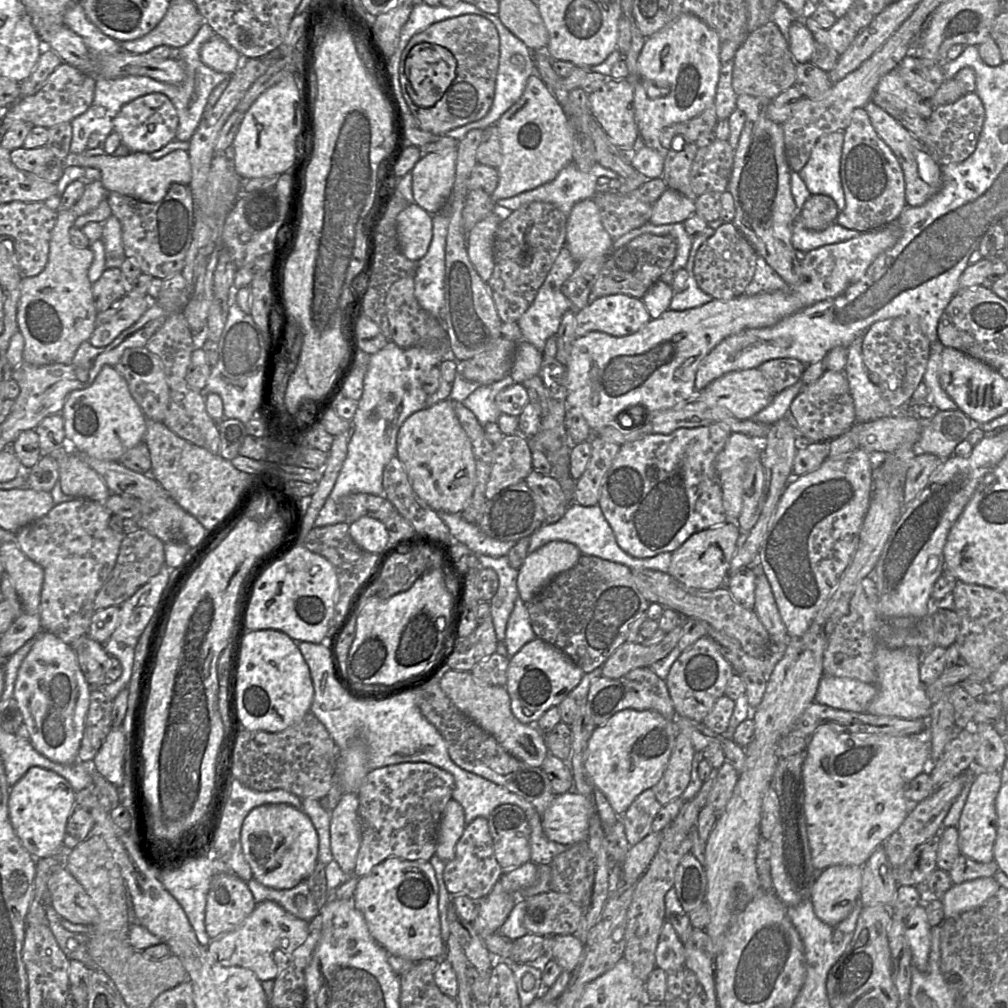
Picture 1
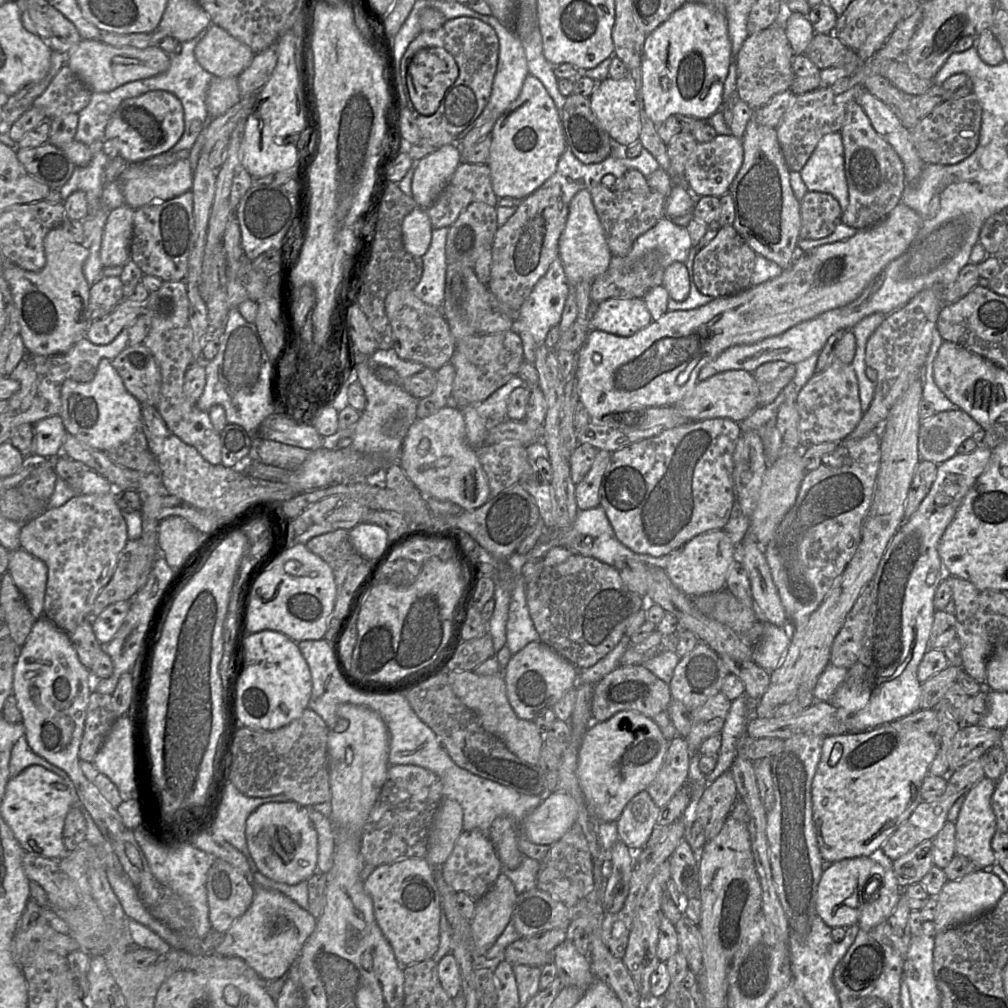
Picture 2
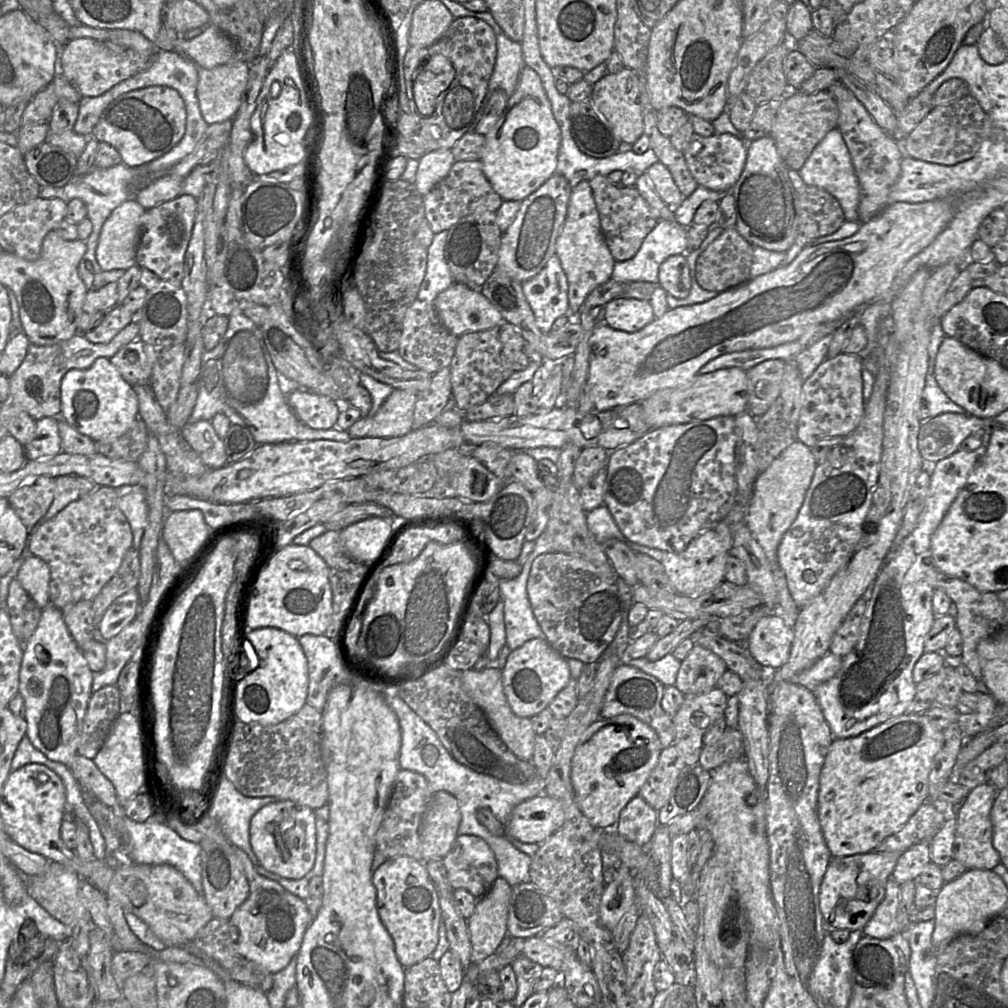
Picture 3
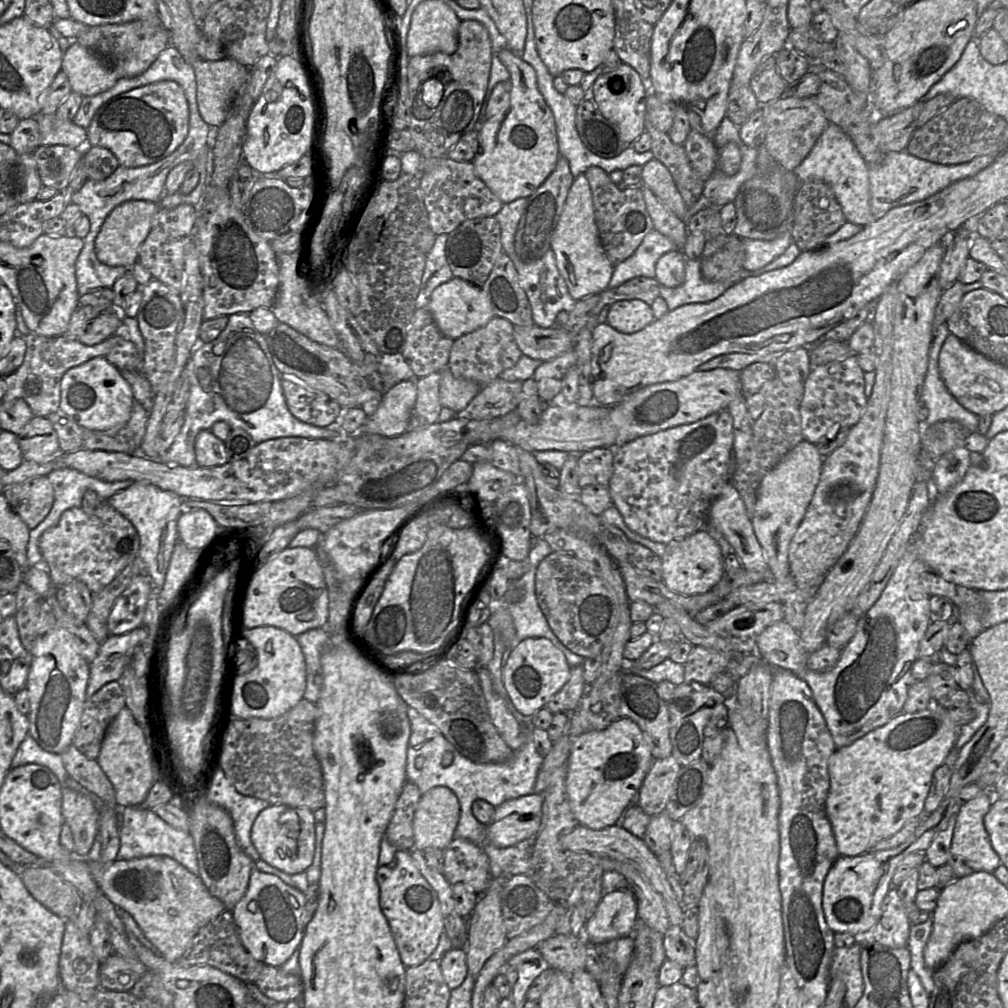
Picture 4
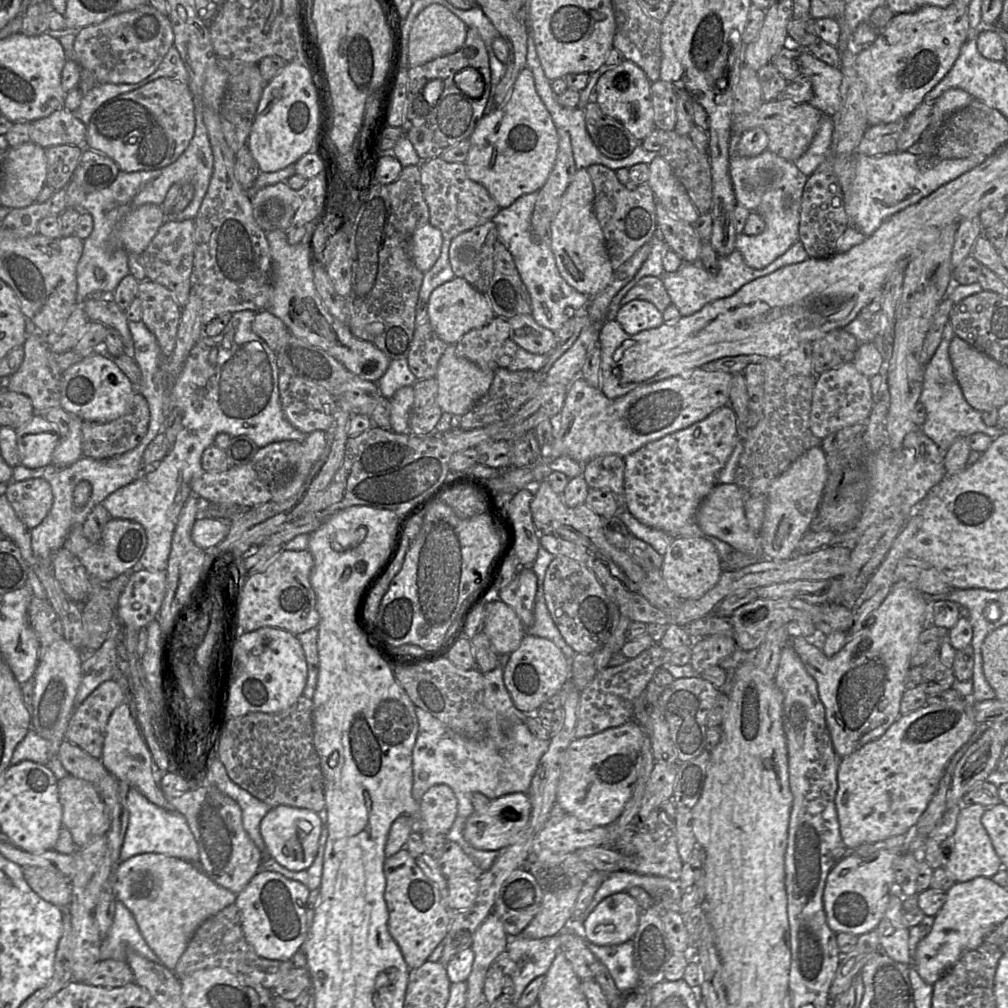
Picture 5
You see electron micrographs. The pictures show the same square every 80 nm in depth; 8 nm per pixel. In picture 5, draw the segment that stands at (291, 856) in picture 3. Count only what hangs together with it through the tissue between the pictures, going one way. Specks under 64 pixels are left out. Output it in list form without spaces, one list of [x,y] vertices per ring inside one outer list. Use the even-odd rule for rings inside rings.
[[[287,805],[272,807],[260,823],[260,832],[265,844],[265,854],[291,871],[307,870],[313,863],[322,829],[318,813]]]

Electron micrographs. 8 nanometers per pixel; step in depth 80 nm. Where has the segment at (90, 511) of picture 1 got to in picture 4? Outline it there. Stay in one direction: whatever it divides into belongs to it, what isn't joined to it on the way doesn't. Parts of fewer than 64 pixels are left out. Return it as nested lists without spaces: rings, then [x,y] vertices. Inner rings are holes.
[[[104,500],[93,513],[86,513],[82,507],[70,508],[63,512],[59,523],[44,531],[39,539],[39,549],[43,561],[48,566],[48,573],[54,588],[74,580],[87,585],[92,593],[96,593],[109,584],[134,558],[138,556],[140,547],[139,535],[134,525],[121,513]]]

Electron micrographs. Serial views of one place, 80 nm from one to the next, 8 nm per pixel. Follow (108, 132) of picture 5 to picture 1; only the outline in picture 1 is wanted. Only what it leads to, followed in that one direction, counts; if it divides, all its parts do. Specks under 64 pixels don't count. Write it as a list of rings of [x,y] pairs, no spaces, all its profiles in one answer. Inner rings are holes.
[[[150,93],[125,104],[112,123],[113,132],[120,135],[122,144],[126,145],[132,153],[144,152],[150,154],[175,139],[178,128],[178,114],[167,96],[161,93]]]

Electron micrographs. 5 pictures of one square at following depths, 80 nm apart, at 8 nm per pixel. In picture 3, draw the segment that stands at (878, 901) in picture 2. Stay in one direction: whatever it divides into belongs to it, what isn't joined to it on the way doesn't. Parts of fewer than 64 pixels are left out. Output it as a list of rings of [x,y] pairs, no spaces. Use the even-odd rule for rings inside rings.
[[[890,877],[885,886],[884,897],[874,914],[862,929],[862,933],[872,938],[888,939],[901,933],[897,921],[900,886]]]

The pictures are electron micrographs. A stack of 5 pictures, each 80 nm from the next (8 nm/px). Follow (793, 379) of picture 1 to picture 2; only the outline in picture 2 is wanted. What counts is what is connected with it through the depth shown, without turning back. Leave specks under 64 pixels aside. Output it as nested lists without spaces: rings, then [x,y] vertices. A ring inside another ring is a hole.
[[[779,360],[760,365],[753,372],[758,386],[759,407],[773,402],[791,382],[795,373],[795,365],[786,361]]]

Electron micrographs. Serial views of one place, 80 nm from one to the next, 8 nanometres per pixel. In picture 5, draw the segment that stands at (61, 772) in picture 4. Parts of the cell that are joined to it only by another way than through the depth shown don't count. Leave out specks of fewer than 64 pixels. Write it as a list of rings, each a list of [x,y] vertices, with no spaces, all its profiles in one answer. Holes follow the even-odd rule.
[[[30,729],[16,747],[10,764],[16,765],[22,761],[32,761],[46,765],[53,756],[58,754],[60,744],[59,742],[49,742]]]

